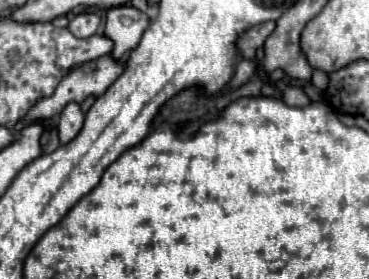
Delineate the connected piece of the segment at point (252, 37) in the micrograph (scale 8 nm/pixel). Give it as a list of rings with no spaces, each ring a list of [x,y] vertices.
[[[266,21],[266,23],[260,23],[260,25],[248,29],[248,33],[244,33],[240,37],[240,41],[238,41],[242,57],[244,59],[254,59],[256,57],[256,49],[264,47],[266,39],[272,35],[274,29],[276,29],[276,21]]]

